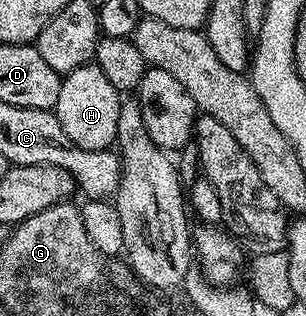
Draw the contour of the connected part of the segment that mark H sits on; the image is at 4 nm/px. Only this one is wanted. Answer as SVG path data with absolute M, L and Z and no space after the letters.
M91 62L62 77L60 98L56 98L52 111L64 134L73 144L80 146L80 150L105 152L118 139L121 105L118 88L104 78L104 70Z

